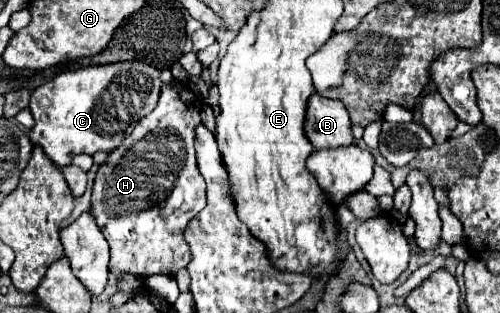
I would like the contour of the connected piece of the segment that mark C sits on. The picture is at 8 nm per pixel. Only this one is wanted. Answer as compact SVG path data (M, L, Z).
M119 61L109 65L91 65L75 71L65 71L33 91L29 111L35 119L35 125L29 131L29 139L33 145L41 147L43 153L51 159L51 163L57 165L59 169L71 165L73 157L79 153L87 155L95 155L97 151L111 153L125 141L127 135L131 135L137 121L157 107L159 91L161 91L159 71L143 61Z

